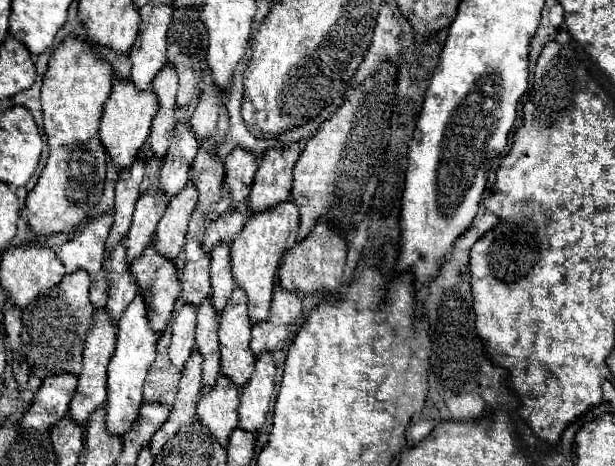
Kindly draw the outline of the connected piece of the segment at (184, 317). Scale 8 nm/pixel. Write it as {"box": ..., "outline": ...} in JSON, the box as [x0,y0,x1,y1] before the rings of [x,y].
{"box":[168,306,196,370],"outline":[[[180,306],[172,322],[172,342],[168,346],[168,356],[178,370],[184,370],[192,350],[196,334],[196,308]]]}

